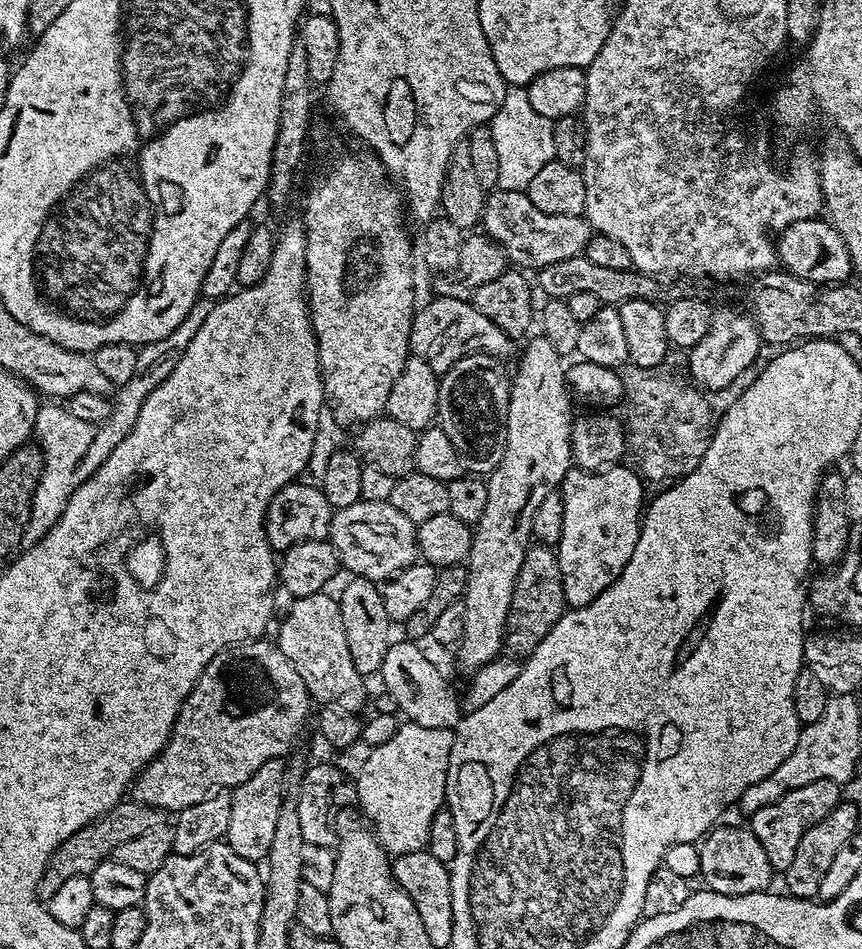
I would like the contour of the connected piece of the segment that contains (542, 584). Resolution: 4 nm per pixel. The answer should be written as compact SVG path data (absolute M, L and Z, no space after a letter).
M533 543L526 558L522 558L522 570L518 570L518 578L514 582L514 598L508 611L504 644L516 652L531 654L542 638L546 638L546 634L564 617L565 611L564 579L556 553L547 544Z

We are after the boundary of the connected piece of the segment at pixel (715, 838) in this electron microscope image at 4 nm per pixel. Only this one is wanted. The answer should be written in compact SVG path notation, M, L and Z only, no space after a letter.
M736 824L717 826L699 841L701 854L701 870L699 879L704 879L703 887L709 892L741 896L766 892L773 887L774 873L770 866L770 858L766 858L766 850L762 850L762 842L752 833L751 827L739 828Z

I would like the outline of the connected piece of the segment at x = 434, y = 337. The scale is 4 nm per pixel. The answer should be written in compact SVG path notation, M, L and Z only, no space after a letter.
M449 296L432 298L425 308L417 307L412 317L408 346L411 355L426 362L438 374L449 372L464 356L483 352L486 356L503 358L512 352L513 337L506 335L498 325L486 318L472 300L459 300Z

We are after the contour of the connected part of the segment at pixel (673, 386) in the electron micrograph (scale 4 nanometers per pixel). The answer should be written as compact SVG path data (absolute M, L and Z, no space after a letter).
M660 374L645 375L648 377L627 393L626 448L636 455L635 467L649 485L668 486L689 476L702 462L712 444L714 416L712 420L712 404L699 384L680 376L656 375Z

